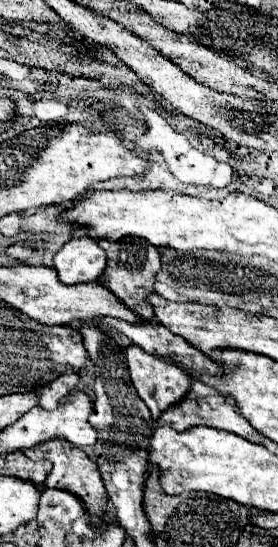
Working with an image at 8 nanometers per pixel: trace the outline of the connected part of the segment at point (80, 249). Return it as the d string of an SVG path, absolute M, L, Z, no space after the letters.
M90 236L72 238L64 244L54 258L58 278L64 284L80 284L80 282L98 282L102 270L106 270L106 254Z

